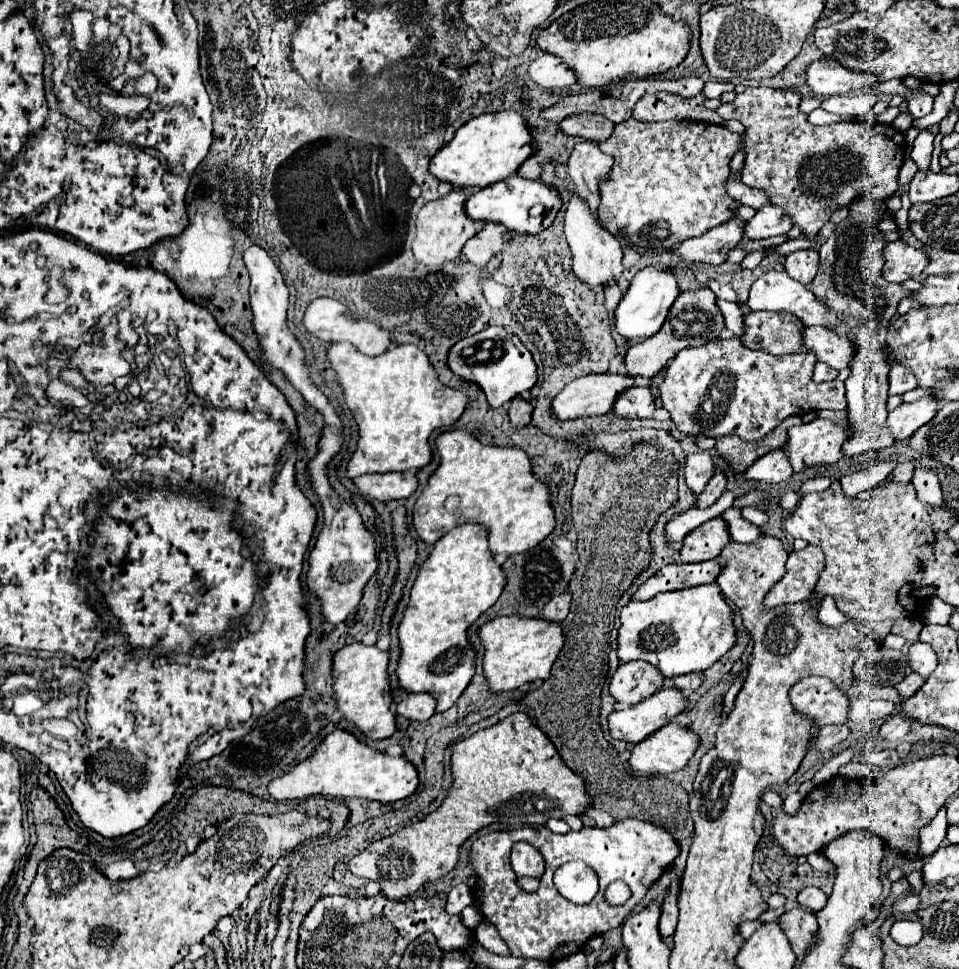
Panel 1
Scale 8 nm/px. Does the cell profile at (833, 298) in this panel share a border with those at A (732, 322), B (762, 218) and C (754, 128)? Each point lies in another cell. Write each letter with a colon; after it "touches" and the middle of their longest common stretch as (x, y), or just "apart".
A: apart
B: apart
C: touches (865, 198)

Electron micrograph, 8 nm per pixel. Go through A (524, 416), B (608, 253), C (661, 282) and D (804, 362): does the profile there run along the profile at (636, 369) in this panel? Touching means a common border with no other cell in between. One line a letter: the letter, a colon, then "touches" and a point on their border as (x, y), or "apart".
A: apart
B: apart
C: touches (662, 324)
D: touches (689, 347)

